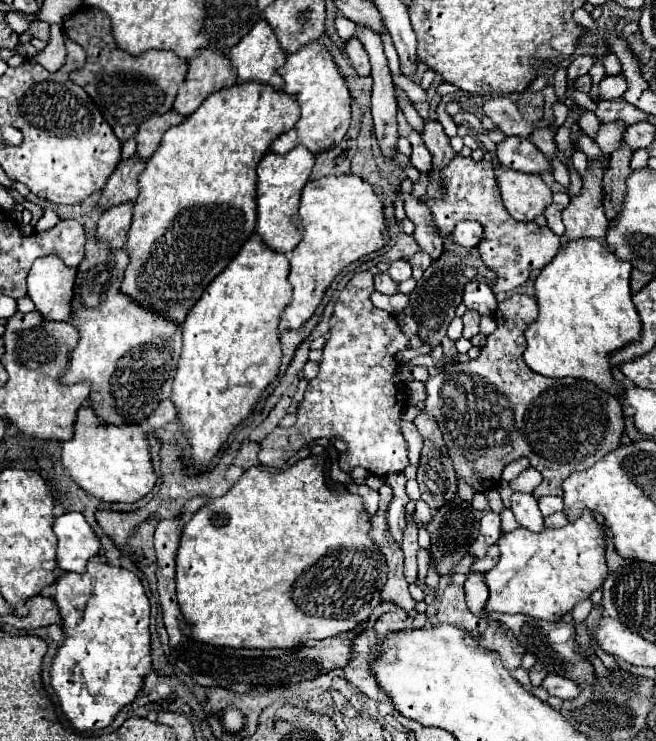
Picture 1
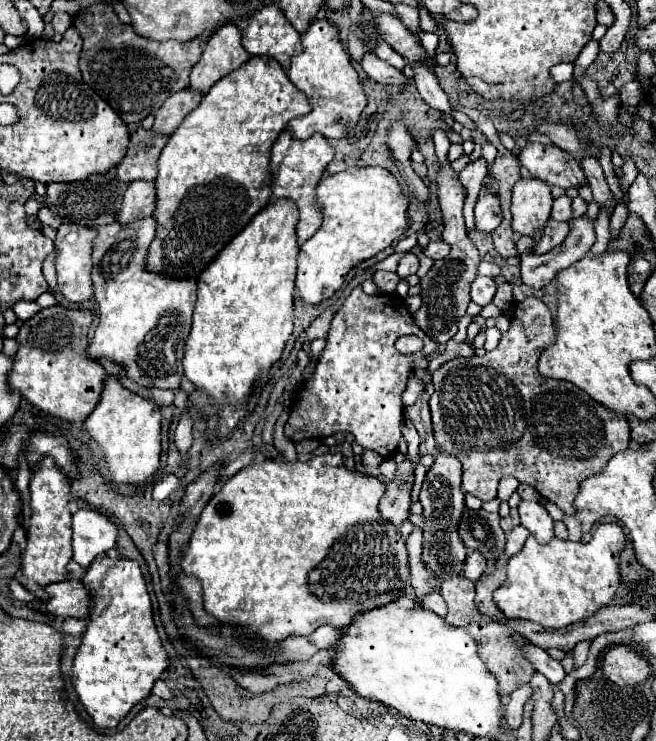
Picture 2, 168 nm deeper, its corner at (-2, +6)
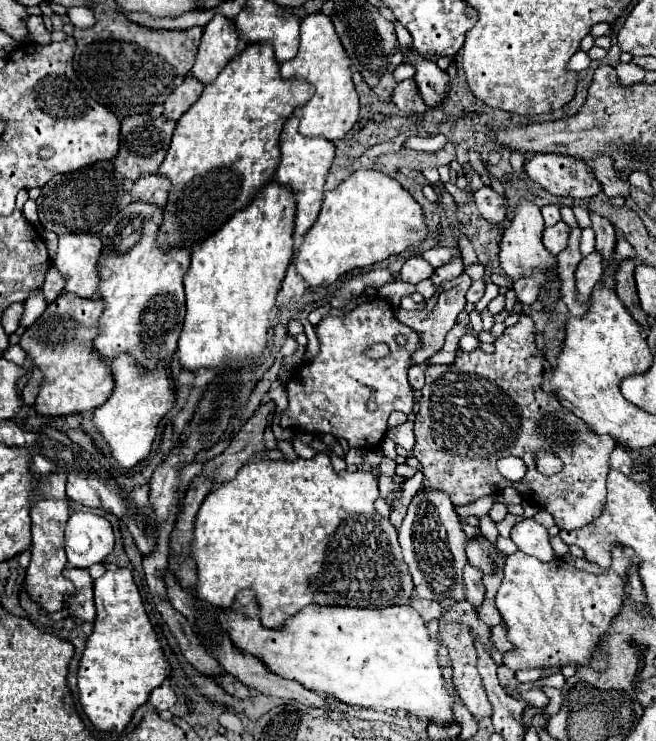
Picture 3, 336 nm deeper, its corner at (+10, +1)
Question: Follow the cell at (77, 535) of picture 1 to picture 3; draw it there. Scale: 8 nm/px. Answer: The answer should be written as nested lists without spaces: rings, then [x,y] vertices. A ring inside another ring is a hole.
[[[88,511],[70,515],[66,531],[66,557],[72,567],[100,563],[114,549],[114,533],[108,519]]]

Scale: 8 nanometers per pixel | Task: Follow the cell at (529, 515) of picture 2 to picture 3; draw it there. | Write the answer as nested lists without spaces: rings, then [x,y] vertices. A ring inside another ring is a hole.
[[[534,519],[518,521],[512,527],[510,537],[526,555],[532,555],[540,561],[550,561],[554,557],[554,551],[548,543],[548,531]]]

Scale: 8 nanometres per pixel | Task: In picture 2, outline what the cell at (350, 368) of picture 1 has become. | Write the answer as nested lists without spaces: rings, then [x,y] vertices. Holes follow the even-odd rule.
[[[354,288],[344,306],[336,312],[326,348],[318,358],[318,366],[310,380],[300,386],[296,404],[286,422],[286,436],[294,442],[304,439],[322,439],[336,432],[352,432],[356,442],[366,450],[376,450],[390,458],[402,440],[402,392],[420,356],[432,354],[438,348],[412,320],[404,300],[398,294],[368,296],[362,288]],[[414,334],[424,340],[424,354],[404,356],[394,348],[400,336]],[[308,430],[308,438],[306,438]]]

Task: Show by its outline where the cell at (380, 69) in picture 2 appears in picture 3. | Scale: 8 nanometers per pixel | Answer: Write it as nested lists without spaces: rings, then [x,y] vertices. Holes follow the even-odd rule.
[[[406,79],[400,81],[394,89],[392,89],[392,101],[406,113],[420,113],[426,111],[424,101],[420,99],[420,93],[416,89],[414,79]]]

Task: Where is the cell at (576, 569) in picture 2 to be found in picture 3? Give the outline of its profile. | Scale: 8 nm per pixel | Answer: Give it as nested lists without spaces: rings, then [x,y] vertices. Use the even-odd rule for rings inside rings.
[[[614,547],[610,567],[598,575],[580,571],[562,559],[552,559],[544,563],[536,557],[524,555],[522,551],[508,555],[504,565],[504,581],[496,593],[496,609],[502,615],[502,621],[508,629],[508,639],[516,647],[516,651],[504,655],[504,665],[512,671],[526,667],[564,667],[570,663],[592,663],[602,669],[604,657],[600,655],[596,645],[600,641],[600,635],[608,629],[612,615],[616,615],[622,605],[622,595],[626,589],[626,569],[630,563],[638,563],[638,559],[628,547]]]

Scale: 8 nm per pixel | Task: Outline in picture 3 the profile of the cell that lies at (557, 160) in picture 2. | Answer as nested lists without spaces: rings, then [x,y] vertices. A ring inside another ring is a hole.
[[[536,153],[526,159],[524,173],[552,195],[590,199],[600,193],[600,185],[588,167],[570,155]]]

